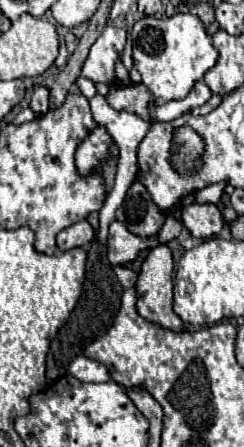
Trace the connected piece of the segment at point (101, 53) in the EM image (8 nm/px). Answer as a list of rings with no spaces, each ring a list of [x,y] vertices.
[[[111,23],[103,29],[97,41],[91,45],[89,55],[83,63],[81,77],[91,79],[93,83],[113,83],[115,81],[115,61],[119,59],[125,47],[125,31],[113,27]]]

